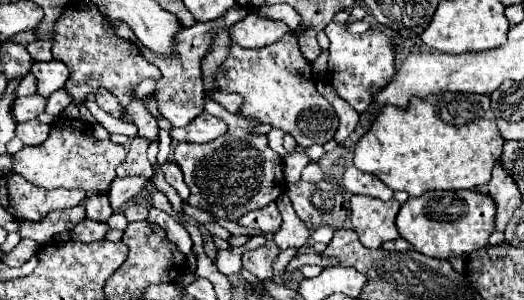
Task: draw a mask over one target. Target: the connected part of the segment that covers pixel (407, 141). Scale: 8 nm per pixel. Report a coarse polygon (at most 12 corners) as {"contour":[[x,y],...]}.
{"contour":[[489,96],[385,106],[353,162],[391,190],[473,190],[503,138]]}

